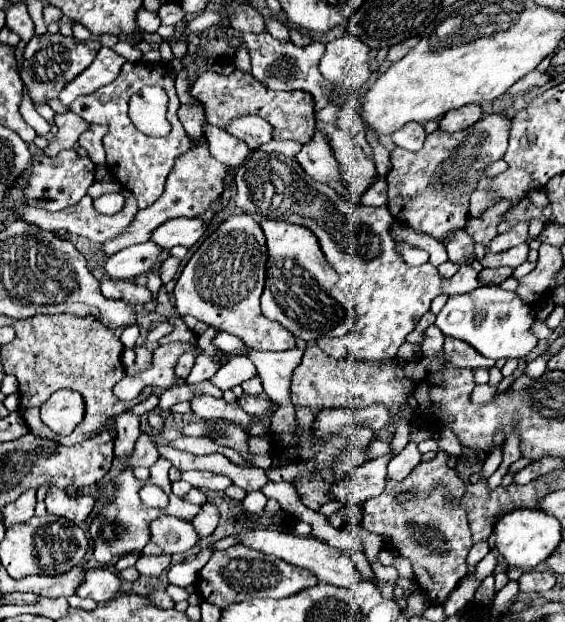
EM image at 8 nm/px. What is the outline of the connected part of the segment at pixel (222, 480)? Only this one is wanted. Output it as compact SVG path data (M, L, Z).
M206 470L182 472L182 480L190 482L194 488L200 488L200 490L226 490L232 484L228 476L206 472Z

